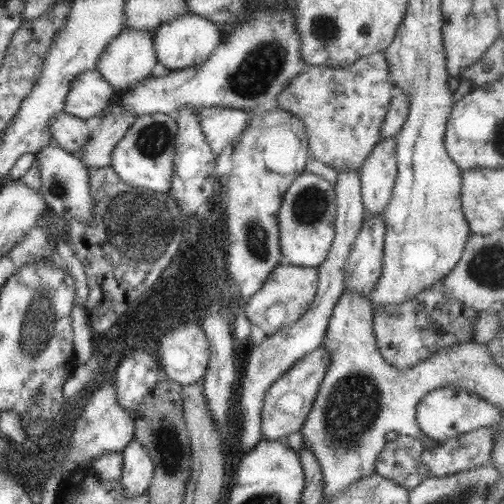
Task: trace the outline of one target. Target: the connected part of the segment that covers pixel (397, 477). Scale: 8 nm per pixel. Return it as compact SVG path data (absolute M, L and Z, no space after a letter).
M399 435L396 440L385 444L376 461L375 472L410 492L429 476L426 466L420 460L422 450L419 440Z

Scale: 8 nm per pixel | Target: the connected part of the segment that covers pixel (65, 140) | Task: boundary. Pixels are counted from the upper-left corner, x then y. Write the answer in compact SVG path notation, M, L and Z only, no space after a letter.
M64 111L52 118L49 127L54 144L79 156L81 148L89 137L89 128L84 120Z

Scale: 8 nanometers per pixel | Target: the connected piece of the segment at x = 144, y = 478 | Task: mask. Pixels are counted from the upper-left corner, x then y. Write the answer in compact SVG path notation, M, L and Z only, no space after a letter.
M135 439L122 449L124 459L124 472L119 483L124 487L128 498L134 499L146 493L154 476L154 461L150 459L145 448Z

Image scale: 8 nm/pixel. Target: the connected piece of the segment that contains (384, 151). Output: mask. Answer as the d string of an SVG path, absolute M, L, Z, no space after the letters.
M395 136L378 141L358 173L365 212L383 214L392 196L397 173Z

